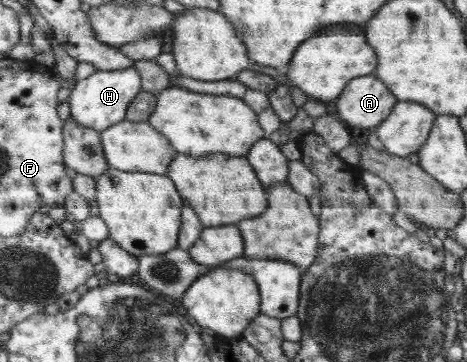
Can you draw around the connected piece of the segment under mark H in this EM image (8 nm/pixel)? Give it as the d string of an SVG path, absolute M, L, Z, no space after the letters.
M136 67L123 70L99 70L85 80L81 80L67 93L70 102L71 118L100 132L125 121L129 109L143 91L143 77Z

